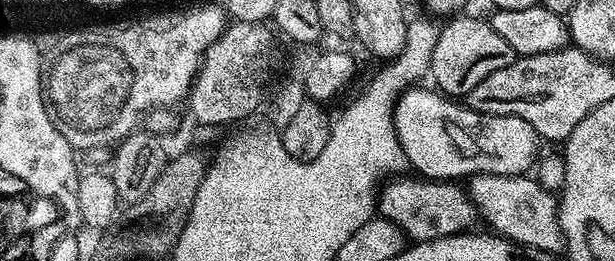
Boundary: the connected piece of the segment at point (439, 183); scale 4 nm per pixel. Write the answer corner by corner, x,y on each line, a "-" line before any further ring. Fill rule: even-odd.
419,176
407,177
396,177
382,187
377,199
377,210
382,217
388,218
393,224
397,224
397,228
401,228
404,235
412,243
428,242
434,238
444,238
450,234
462,234
474,227
471,225
474,224
475,220
477,222
477,209
468,191
462,185
456,184
451,180
424,180

